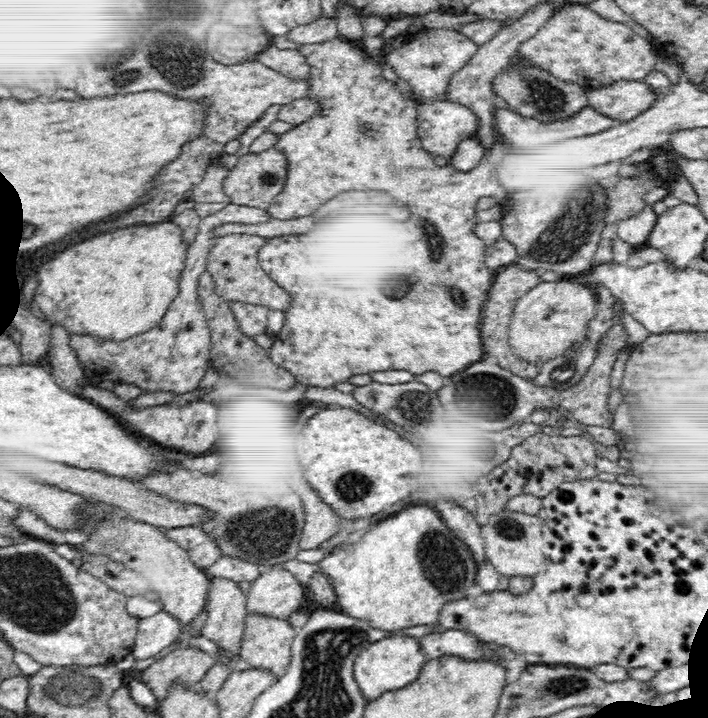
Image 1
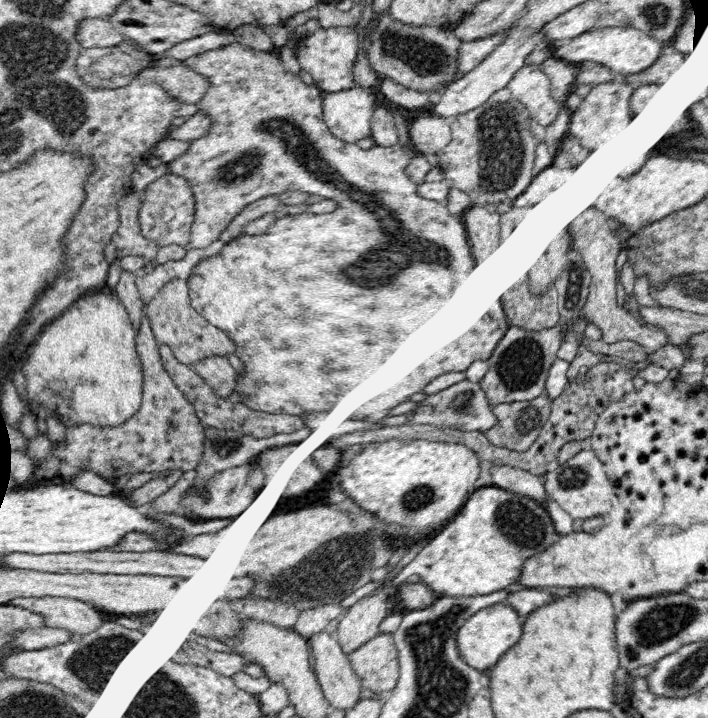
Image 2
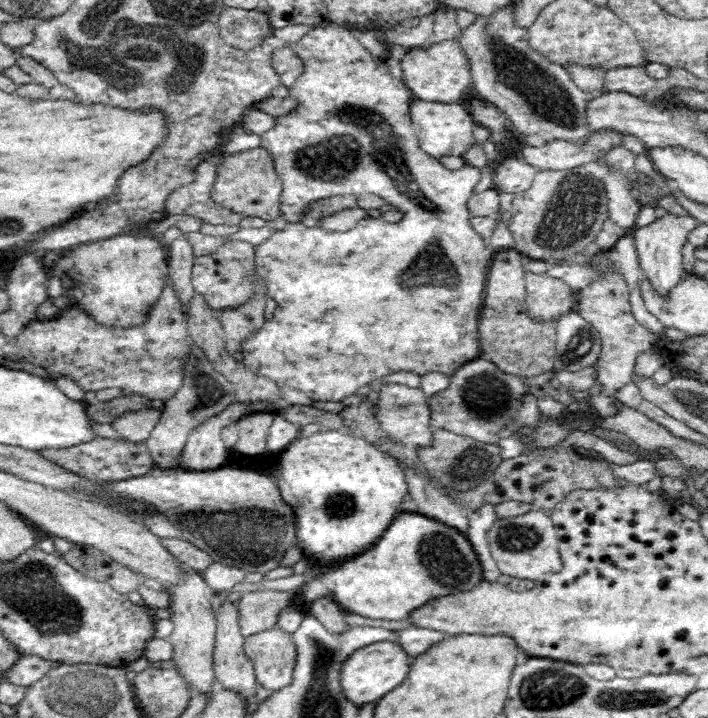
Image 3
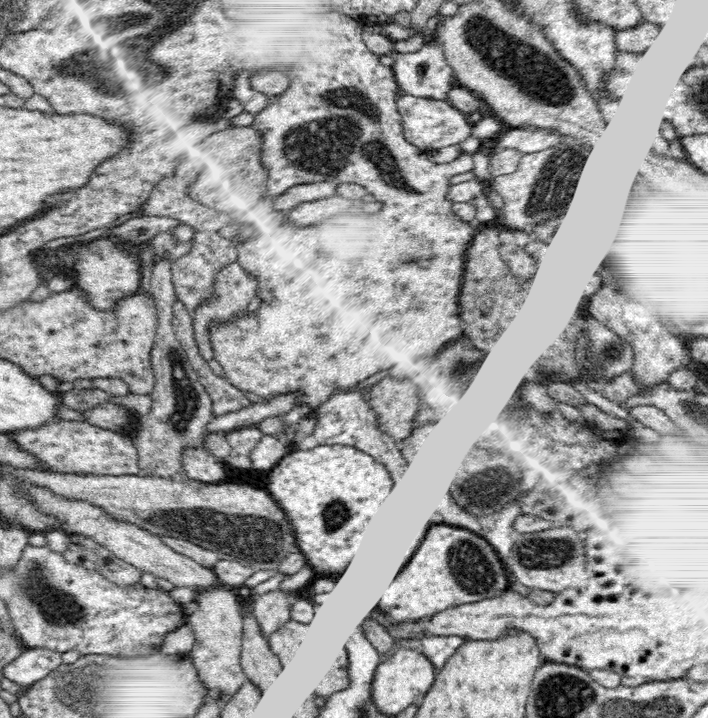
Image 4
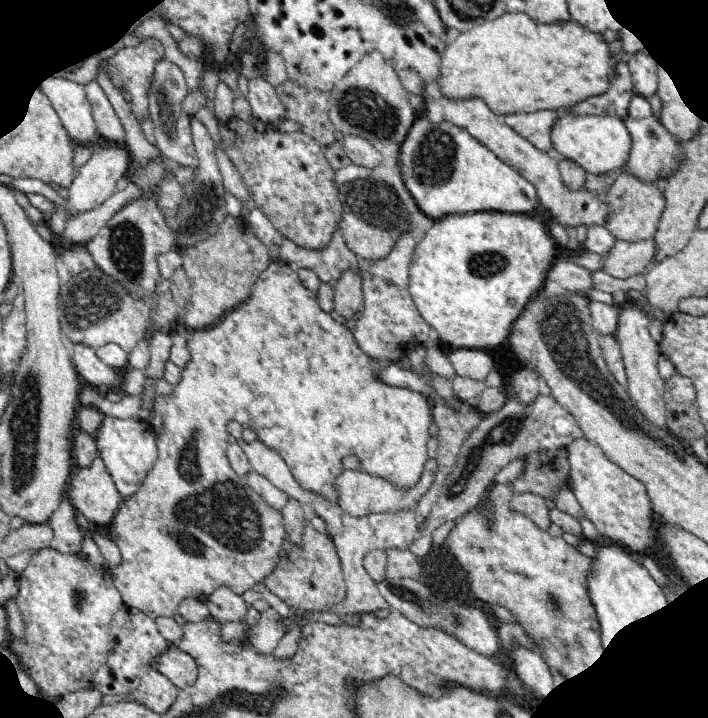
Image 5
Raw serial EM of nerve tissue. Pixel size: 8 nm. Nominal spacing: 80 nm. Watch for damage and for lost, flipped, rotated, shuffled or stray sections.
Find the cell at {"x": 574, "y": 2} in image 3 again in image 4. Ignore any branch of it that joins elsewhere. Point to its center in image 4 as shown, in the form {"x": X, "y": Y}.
{"x": 601, "y": 0}

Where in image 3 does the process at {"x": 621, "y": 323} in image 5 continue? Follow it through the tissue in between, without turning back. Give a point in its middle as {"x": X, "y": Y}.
{"x": 84, "y": 522}

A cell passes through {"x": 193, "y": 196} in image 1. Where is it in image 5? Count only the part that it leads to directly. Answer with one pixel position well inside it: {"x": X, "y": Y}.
{"x": 361, "y": 535}

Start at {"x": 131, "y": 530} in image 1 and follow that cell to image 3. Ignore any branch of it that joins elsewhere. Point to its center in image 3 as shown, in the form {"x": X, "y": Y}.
{"x": 194, "y": 633}

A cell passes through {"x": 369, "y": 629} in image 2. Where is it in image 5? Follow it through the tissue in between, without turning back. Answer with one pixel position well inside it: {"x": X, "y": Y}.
{"x": 626, "y": 259}

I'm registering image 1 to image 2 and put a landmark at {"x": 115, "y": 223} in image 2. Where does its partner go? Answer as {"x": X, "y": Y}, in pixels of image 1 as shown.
{"x": 192, "y": 178}

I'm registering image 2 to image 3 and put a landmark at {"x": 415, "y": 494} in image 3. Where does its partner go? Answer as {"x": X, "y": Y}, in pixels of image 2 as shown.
{"x": 485, "y": 469}

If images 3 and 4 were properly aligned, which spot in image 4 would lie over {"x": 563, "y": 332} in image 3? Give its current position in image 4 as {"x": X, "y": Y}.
{"x": 586, "y": 340}

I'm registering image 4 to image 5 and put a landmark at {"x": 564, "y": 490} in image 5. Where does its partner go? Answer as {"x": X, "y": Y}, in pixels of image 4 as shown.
{"x": 100, "y": 419}

